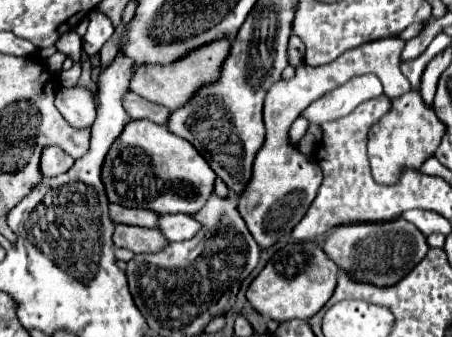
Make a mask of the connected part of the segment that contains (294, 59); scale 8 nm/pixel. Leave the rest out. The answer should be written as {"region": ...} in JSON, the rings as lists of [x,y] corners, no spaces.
{"region":[[[291,35],[291,41],[289,41],[289,63],[293,67],[301,65],[303,63],[303,55],[305,55],[305,47],[301,45],[301,39],[297,35]]]}

